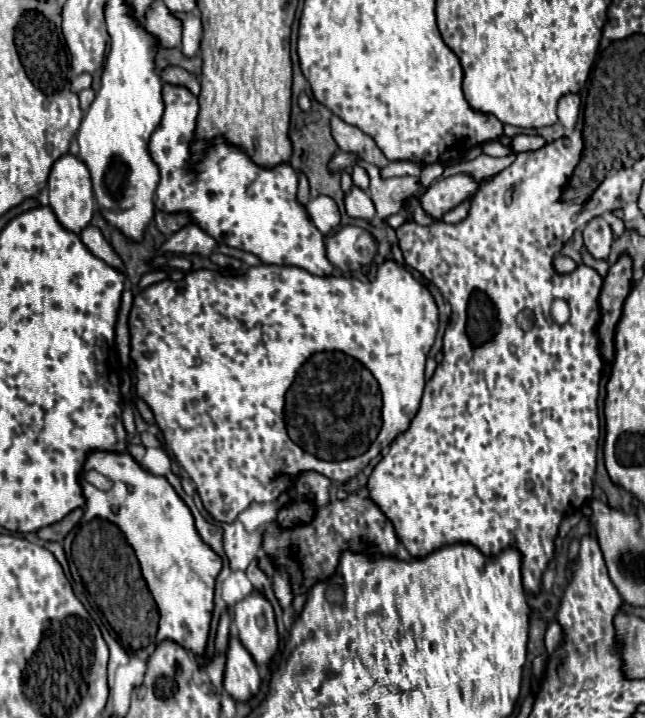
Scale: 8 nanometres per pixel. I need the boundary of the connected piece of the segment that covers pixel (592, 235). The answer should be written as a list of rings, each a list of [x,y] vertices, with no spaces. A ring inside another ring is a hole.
[[[593,217],[585,227],[583,227],[583,239],[589,249],[589,253],[595,259],[605,259],[609,257],[611,243],[613,243],[613,231],[609,223],[603,217]]]

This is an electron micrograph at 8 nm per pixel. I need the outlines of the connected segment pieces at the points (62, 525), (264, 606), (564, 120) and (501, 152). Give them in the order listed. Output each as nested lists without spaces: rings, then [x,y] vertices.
[[[75,509],[75,511],[71,511],[63,521],[59,521],[59,523],[55,523],[55,525],[49,525],[49,527],[43,527],[37,535],[41,537],[41,539],[45,539],[45,541],[63,541],[65,539],[65,535],[79,523],[79,519],[81,519],[81,515],[83,515],[83,509]]]
[[[251,593],[233,607],[239,641],[251,653],[257,665],[267,665],[279,645],[275,613],[261,593]]]
[[[569,93],[569,95],[563,95],[559,99],[559,105],[557,105],[557,117],[561,121],[561,125],[571,131],[577,123],[577,117],[579,117],[579,107],[581,107],[581,99],[579,95],[575,93]]]
[[[488,141],[482,145],[483,153],[490,156],[506,156],[512,151],[509,147],[506,147],[500,143],[500,141]]]

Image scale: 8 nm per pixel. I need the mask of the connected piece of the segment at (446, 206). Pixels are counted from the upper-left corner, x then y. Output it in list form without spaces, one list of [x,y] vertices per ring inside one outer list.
[[[453,175],[447,179],[437,179],[419,197],[421,207],[433,219],[441,219],[447,211],[457,207],[461,201],[475,195],[477,183],[469,175]]]

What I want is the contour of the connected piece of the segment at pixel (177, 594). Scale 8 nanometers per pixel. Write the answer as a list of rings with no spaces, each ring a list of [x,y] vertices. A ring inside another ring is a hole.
[[[95,451],[87,457],[85,469],[95,469],[109,477],[113,487],[109,491],[99,491],[93,485],[83,487],[87,497],[83,521],[99,517],[115,523],[135,549],[143,577],[161,615],[157,643],[171,639],[195,655],[203,655],[209,639],[215,579],[221,571],[221,557],[207,543],[203,543],[189,507],[175,493],[169,481],[145,471],[129,453]]]

